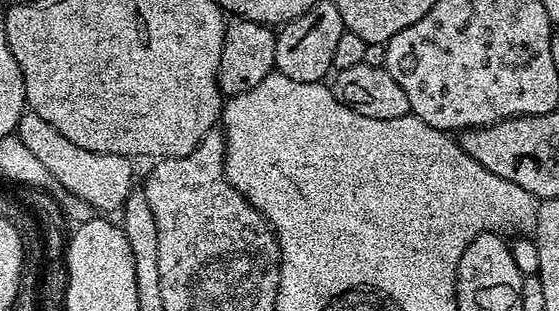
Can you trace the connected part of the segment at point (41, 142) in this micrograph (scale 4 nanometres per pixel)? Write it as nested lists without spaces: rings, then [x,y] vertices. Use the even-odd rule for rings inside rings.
[[[25,110],[24,116],[18,121],[16,136],[50,169],[50,173],[56,179],[57,184],[63,188],[67,194],[75,199],[86,201],[97,212],[112,213],[119,212],[123,208],[126,197],[134,190],[132,183],[132,163],[133,160],[126,155],[107,155],[106,153],[90,153],[90,149],[78,149],[74,141],[66,141],[50,121],[42,121],[38,113]]]

